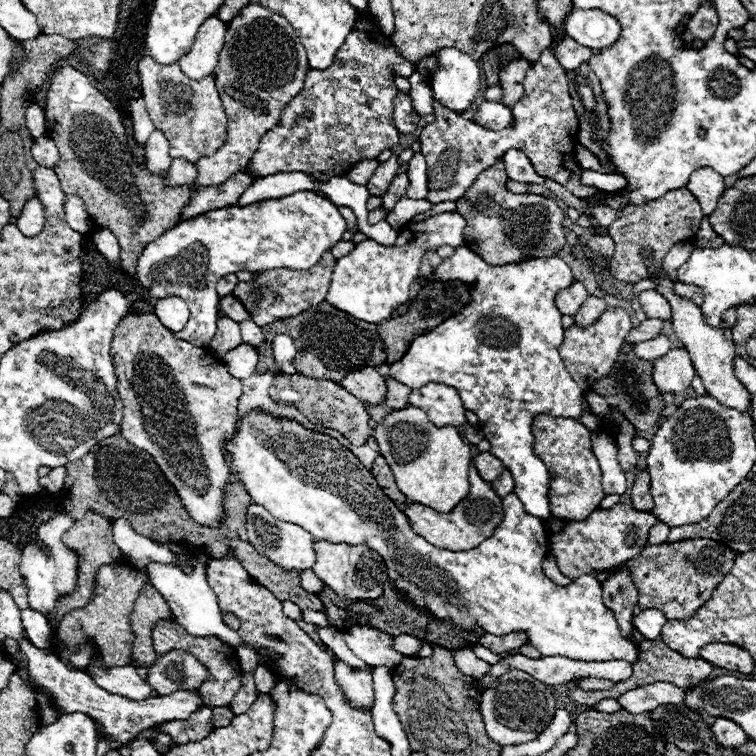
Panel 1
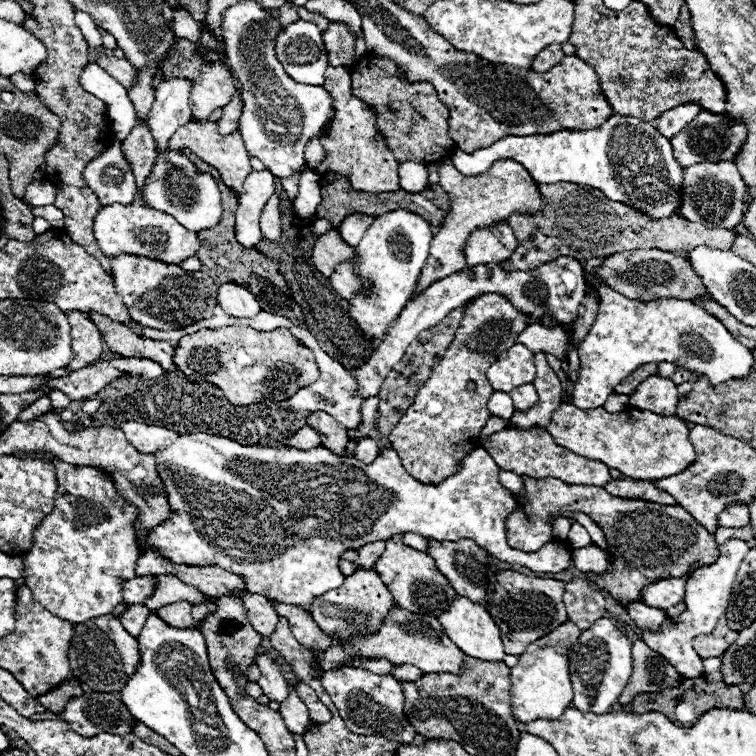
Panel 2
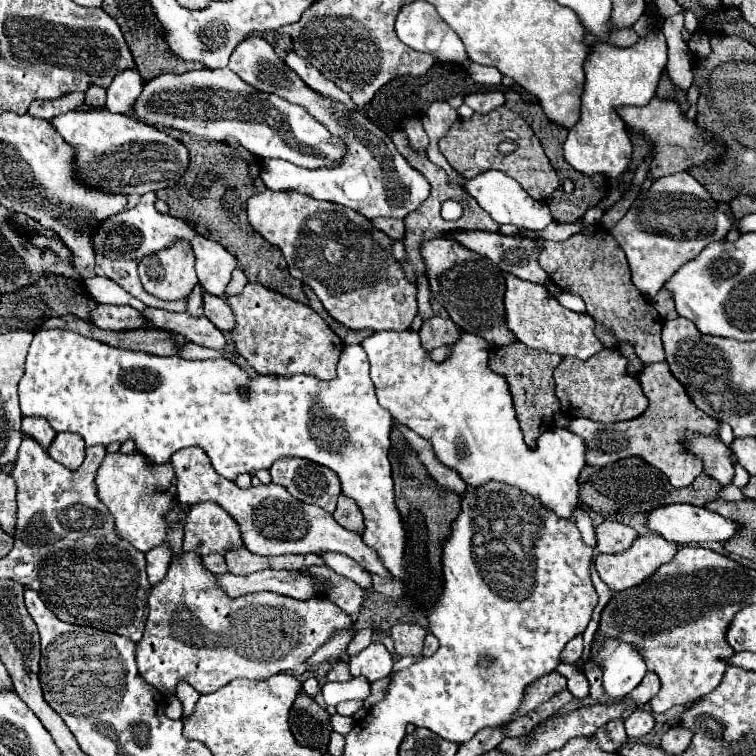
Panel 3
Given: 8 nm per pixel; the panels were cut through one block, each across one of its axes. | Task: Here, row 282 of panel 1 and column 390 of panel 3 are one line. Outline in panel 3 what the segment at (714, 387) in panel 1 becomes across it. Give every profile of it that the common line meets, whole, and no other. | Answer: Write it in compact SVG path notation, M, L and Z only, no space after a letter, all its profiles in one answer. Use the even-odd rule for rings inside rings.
M372 642L368 648L364 648L358 656L350 658L348 666L352 676L364 676L370 684L388 676L392 672L392 656L386 650L384 644Z

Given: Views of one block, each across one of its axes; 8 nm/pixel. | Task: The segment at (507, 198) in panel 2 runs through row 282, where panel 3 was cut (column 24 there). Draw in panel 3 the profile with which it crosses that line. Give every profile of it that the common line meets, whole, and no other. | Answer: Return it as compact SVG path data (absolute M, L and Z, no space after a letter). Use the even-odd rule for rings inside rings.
M26 416L22 420L22 432L28 434L28 436L32 436L42 448L48 448L50 442L56 436L56 432L48 424L48 420L46 418L40 418L40 416Z

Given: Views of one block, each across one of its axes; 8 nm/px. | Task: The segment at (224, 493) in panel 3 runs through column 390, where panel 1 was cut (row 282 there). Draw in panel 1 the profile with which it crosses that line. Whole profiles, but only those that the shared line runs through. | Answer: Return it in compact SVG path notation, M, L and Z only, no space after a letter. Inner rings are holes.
M574 282L570 288L558 292L556 296L556 306L562 314L568 314L568 316L574 316L578 312L578 308L586 302L588 298L588 290L580 284L580 282Z

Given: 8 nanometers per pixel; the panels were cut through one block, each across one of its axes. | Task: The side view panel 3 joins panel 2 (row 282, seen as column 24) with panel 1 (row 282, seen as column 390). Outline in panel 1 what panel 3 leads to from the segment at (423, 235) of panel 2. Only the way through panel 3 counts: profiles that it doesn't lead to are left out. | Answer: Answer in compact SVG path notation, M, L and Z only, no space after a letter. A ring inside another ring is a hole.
M462 246L456 248L456 252L444 260L438 270L430 278L418 278L412 286L408 302L398 306L394 310L394 316L406 313L418 296L416 286L424 286L432 280L462 280L468 284L476 284L472 290L472 302L456 316L448 318L444 324L434 328L432 332L418 336L414 344L410 344L406 356L390 366L390 376L398 380L400 384L406 384L410 388L420 388L428 382L438 384L450 384L454 386L466 410L476 412L478 416L478 428L482 430L484 438L490 442L490 452L498 456L504 466L512 472L514 478L514 494L522 500L526 512L532 516L538 516L542 520L550 518L550 474L546 464L534 456L534 436L532 436L532 424L538 414L550 414L550 416L564 416L564 418L580 418L584 400L582 390L576 386L576 382L570 378L562 358L560 358L560 344L564 338L562 328L562 314L556 308L556 294L564 288L568 288L574 282L574 276L564 260L558 256L554 258L538 258L524 264L508 264L508 266L490 266L482 258L478 258L470 248Z

